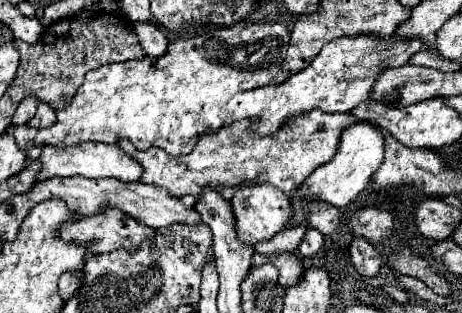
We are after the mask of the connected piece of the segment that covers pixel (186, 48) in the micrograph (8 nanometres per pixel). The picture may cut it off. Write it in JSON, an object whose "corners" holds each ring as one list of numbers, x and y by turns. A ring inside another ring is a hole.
{"corners":[[241,22,235,26,211,28,207,34,195,38,173,40,163,58,145,56,133,62,99,66,85,74,85,82,77,88,67,106,55,112,55,124,37,132,35,144,71,146,81,140,119,144,127,138,137,150,157,146,169,154,189,154,201,134,211,134,221,128,219,112,237,92,265,86,269,84,269,72,279,72,279,64,271,64,271,56,285,56,283,50,287,52,287,32,287,26,279,22]]}

